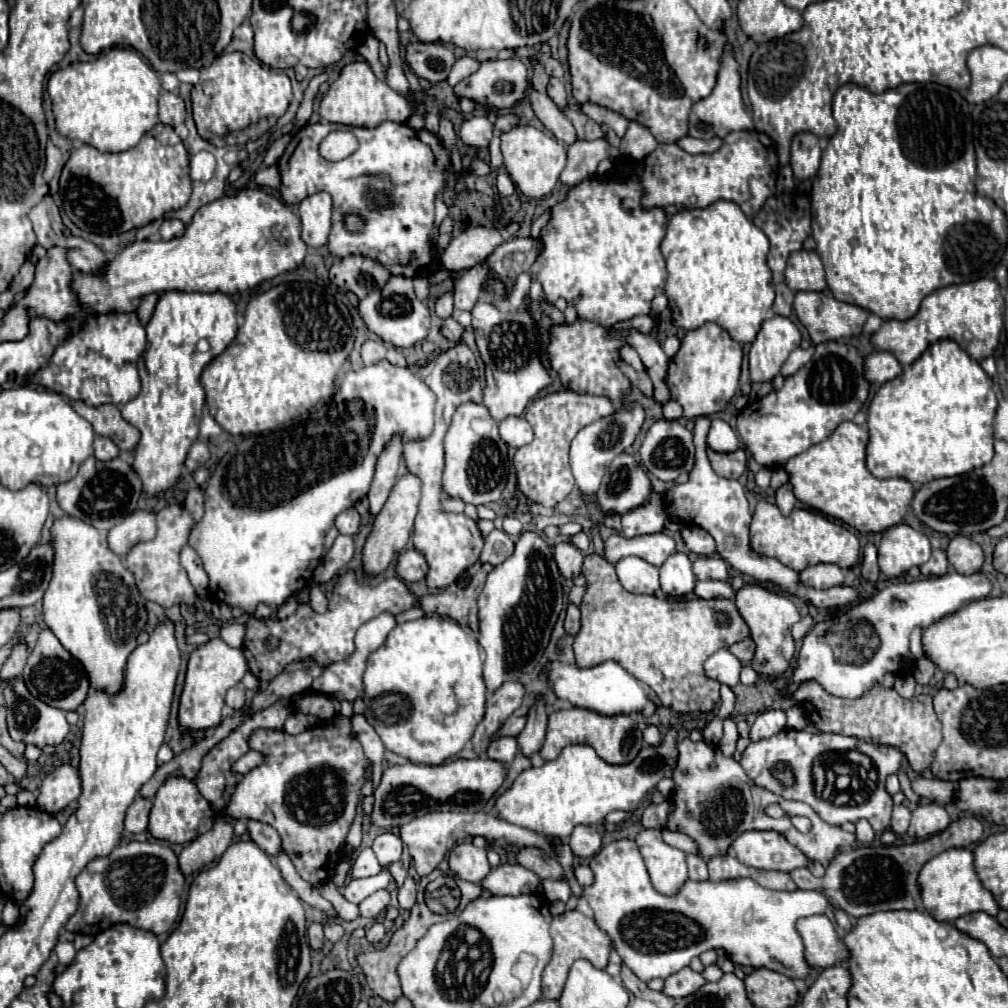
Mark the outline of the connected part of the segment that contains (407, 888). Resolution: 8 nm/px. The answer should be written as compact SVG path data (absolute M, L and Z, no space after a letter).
M407 876L405 884L399 888L399 906L403 910L409 910L415 904L415 894L417 894L415 888L417 888L417 882L411 876Z

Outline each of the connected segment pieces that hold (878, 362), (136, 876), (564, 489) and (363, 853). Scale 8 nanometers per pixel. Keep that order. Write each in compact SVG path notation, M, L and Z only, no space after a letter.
M873 352L865 358L865 378L869 382L887 382L901 374L901 366L889 352Z
M127 842L119 844L109 856L93 858L75 878L75 884L79 890L79 906L65 922L65 930L97 936L107 926L127 922L159 936L171 932L177 920L185 878L169 846L161 842Z
M571 390L551 392L529 402L525 410L525 420L533 428L533 442L521 446L513 456L513 466L517 472L517 492L531 502L553 507L563 501L573 490L575 478L569 468L569 444L575 434L587 424L611 416L615 406L609 398L577 394Z
M363 848L357 852L357 856L353 858L351 864L351 878L367 878L367 876L375 876L379 874L383 868L377 862L375 854L371 848Z

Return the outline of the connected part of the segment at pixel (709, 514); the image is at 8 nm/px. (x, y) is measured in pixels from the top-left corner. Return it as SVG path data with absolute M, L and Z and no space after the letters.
M707 416L695 419L693 428L693 442L695 446L695 466L689 472L689 480L685 484L675 484L669 492L665 492L665 504L669 516L681 518L685 524L697 524L699 528L707 530L715 542L717 542L717 552L723 560L727 560L735 570L751 576L755 582L771 582L779 586L783 592L797 596L803 602L809 602L817 608L837 608L845 606L857 598L861 598L853 588L849 586L835 586L827 590L807 590L807 586L799 586L799 572L791 570L789 566L783 566L779 560L773 560L769 556L757 554L751 550L747 534L749 534L749 524L751 524L751 512L749 512L749 502L745 498L745 490L737 480L725 480L719 478L705 454L707 448L706 437L711 420Z

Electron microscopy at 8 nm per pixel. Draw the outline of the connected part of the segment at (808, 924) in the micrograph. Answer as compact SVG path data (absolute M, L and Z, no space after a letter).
M811 916L801 918L797 922L799 936L805 944L807 964L813 968L827 968L835 962L845 962L849 958L849 950L845 948L841 934L833 928L827 916Z

